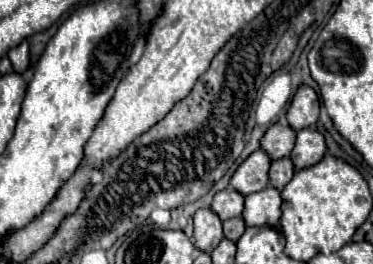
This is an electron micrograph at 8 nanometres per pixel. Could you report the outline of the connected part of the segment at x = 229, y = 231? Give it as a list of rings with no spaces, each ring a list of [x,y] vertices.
[[[234,217],[234,219],[226,219],[224,221],[224,235],[230,241],[238,241],[246,231],[246,223],[242,217]]]

